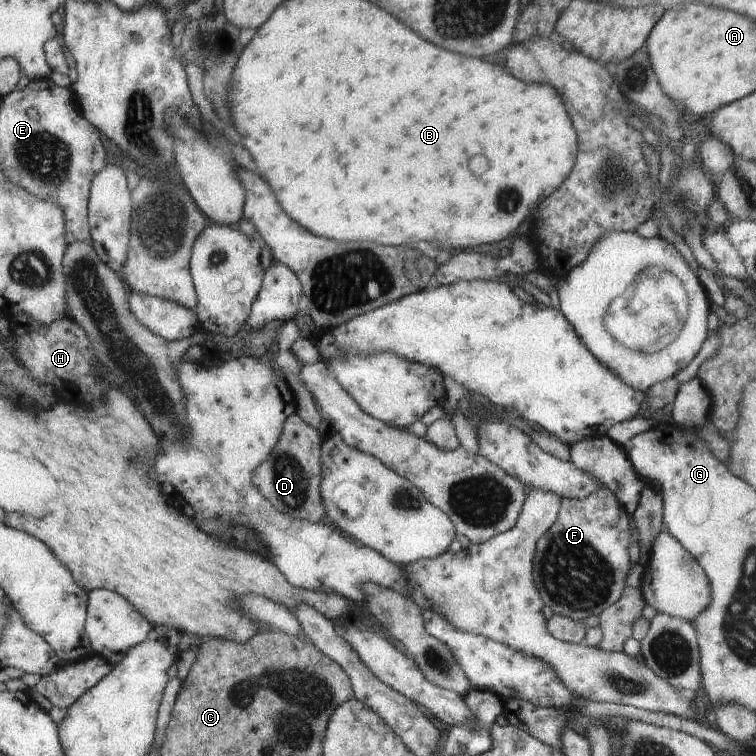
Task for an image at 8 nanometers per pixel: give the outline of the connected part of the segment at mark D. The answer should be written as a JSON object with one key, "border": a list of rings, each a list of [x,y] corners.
{"border":[[[297,413],[288,415],[282,426],[280,440],[276,442],[268,460],[258,466],[252,474],[252,484],[264,494],[264,498],[282,514],[295,518],[308,518],[310,522],[320,522],[326,518],[322,502],[322,442],[319,430],[307,424]]]}

